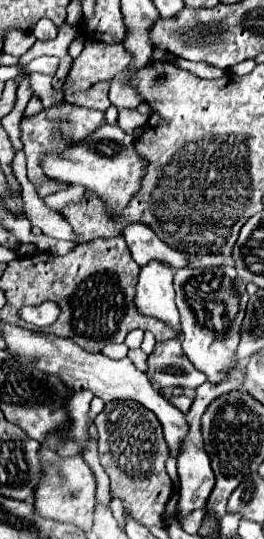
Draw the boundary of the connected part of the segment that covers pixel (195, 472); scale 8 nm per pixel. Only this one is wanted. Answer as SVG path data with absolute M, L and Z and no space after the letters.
M244 376L240 378L228 377L224 382L214 385L206 381L196 389L195 402L191 405L189 412L187 412L187 422L189 422L189 438L185 440L185 446L181 450L181 458L177 460L177 470L179 470L179 502L177 502L177 518L183 520L187 518L193 510L197 508L205 508L207 498L215 486L215 476L213 470L209 466L209 456L205 454L203 442L201 442L201 417L205 410L219 396L224 392L230 392L237 389L244 382Z

